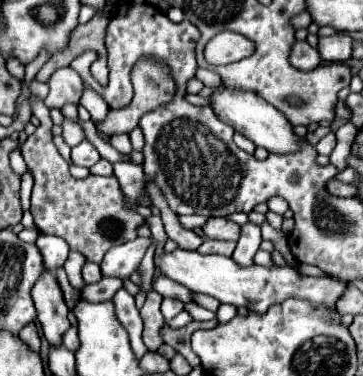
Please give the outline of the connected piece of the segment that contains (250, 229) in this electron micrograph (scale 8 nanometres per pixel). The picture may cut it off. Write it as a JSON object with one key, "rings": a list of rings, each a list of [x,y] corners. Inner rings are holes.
{"rings":[[[246,223],[242,225],[240,229],[240,239],[238,239],[238,245],[236,245],[236,251],[232,255],[232,259],[240,265],[252,265],[252,257],[254,253],[258,251],[262,243],[262,237],[260,237],[260,227],[256,223]]]}

